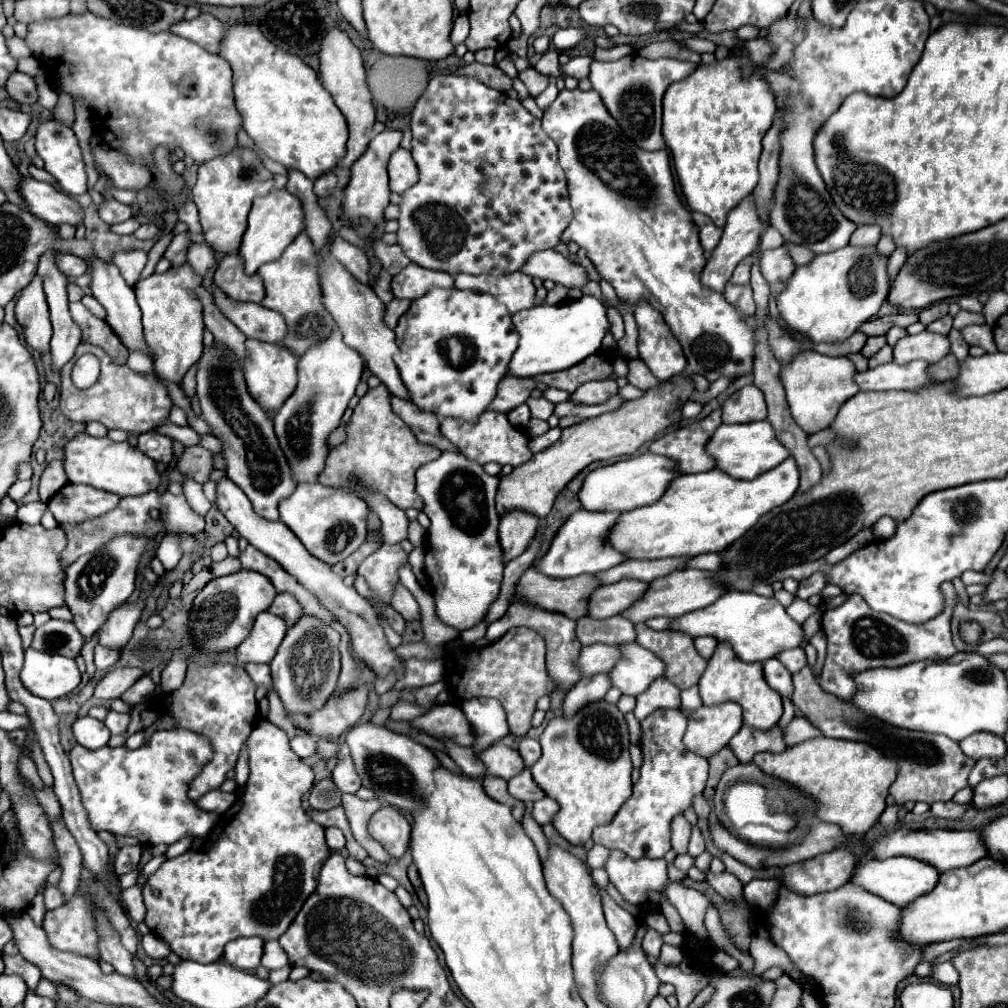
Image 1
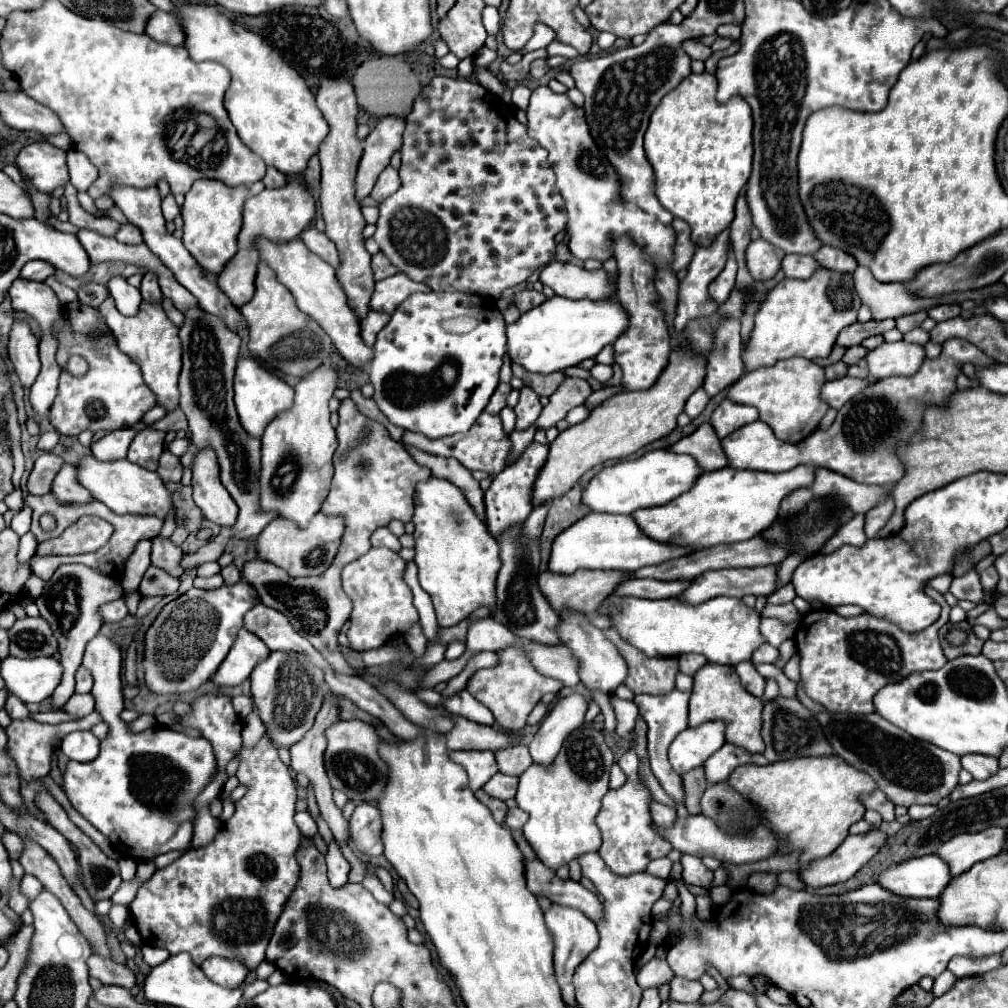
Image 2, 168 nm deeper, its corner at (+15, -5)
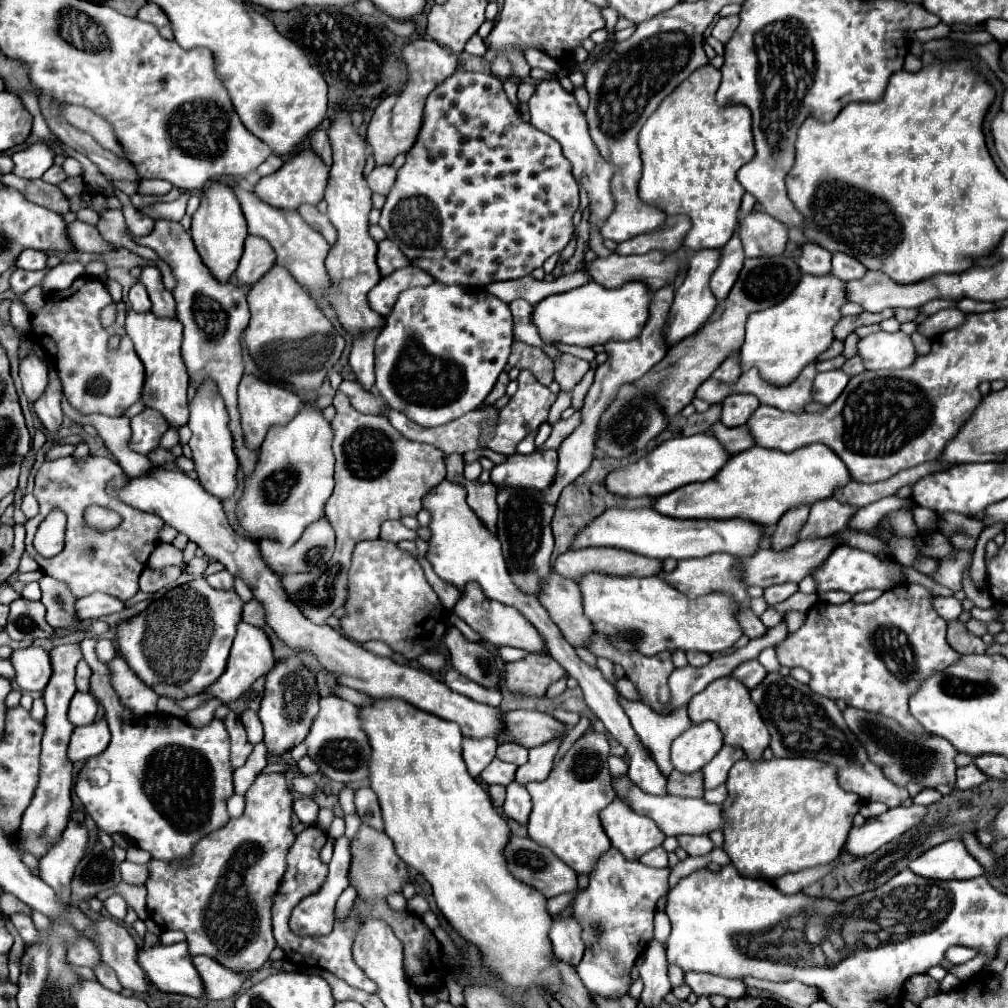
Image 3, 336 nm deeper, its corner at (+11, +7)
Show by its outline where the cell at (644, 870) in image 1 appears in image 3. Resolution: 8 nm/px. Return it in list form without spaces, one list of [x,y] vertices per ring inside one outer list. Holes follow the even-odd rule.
[[[611,848],[597,862],[589,886],[571,900],[571,916],[581,924],[581,940],[585,942],[583,960],[575,970],[591,994],[605,994],[607,998],[627,994],[633,962],[653,936],[657,900],[669,892],[667,876],[669,868],[643,866]]]

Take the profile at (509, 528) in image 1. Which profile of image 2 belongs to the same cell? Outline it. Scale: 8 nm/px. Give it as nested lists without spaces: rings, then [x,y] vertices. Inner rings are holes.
[[[533,440],[513,464],[509,464],[503,472],[499,472],[493,478],[489,490],[485,492],[485,522],[487,522],[487,530],[493,538],[499,540],[505,530],[509,530],[511,526],[515,526],[519,522],[525,522],[527,516],[531,514],[531,510],[533,510],[531,486],[535,482],[537,472],[541,470],[541,466],[547,460],[547,452],[549,452],[549,448],[545,444],[539,444]]]

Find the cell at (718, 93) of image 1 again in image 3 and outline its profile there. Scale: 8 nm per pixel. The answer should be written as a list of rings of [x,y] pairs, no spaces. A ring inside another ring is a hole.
[[[711,64],[695,70],[681,86],[677,86],[677,90],[673,90],[661,104],[659,108],[649,116],[649,120],[643,124],[641,128],[641,134],[639,134],[639,148],[641,148],[641,160],[643,160],[643,178],[639,182],[639,198],[645,202],[645,204],[651,204],[659,210],[663,210],[665,214],[687,214],[691,218],[691,230],[687,232],[687,236],[683,238],[683,246],[697,252],[697,250],[721,250],[729,238],[733,236],[733,232],[737,230],[737,214],[739,214],[739,206],[741,206],[741,198],[745,194],[745,188],[739,184],[737,180],[737,170],[747,164],[753,154],[755,154],[755,146],[753,146],[753,134],[751,134],[751,112],[745,108],[745,106],[727,106],[727,108],[721,108],[717,106],[715,102],[715,92],[719,88],[719,82],[721,82],[721,72],[717,68],[713,68]]]

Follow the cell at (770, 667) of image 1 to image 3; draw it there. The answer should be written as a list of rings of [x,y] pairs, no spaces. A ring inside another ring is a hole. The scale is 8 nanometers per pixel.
[[[749,660],[749,662],[743,662],[741,666],[737,666],[731,672],[731,676],[737,678],[741,684],[745,684],[751,690],[767,676],[767,672],[765,672],[765,668],[757,660]]]

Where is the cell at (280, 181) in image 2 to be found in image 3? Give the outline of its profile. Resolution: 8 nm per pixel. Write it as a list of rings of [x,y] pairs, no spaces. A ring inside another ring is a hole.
[[[271,156],[271,158],[267,158],[259,168],[257,168],[257,172],[259,172],[259,176],[269,176],[269,174],[273,174],[275,170],[279,170],[283,166],[283,160],[279,158],[279,156]]]

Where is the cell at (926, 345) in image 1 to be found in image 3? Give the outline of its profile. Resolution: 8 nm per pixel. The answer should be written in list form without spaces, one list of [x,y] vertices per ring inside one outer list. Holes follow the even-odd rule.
[[[875,332],[865,336],[857,344],[865,370],[895,370],[911,366],[917,358],[913,342],[907,334],[899,332]]]

